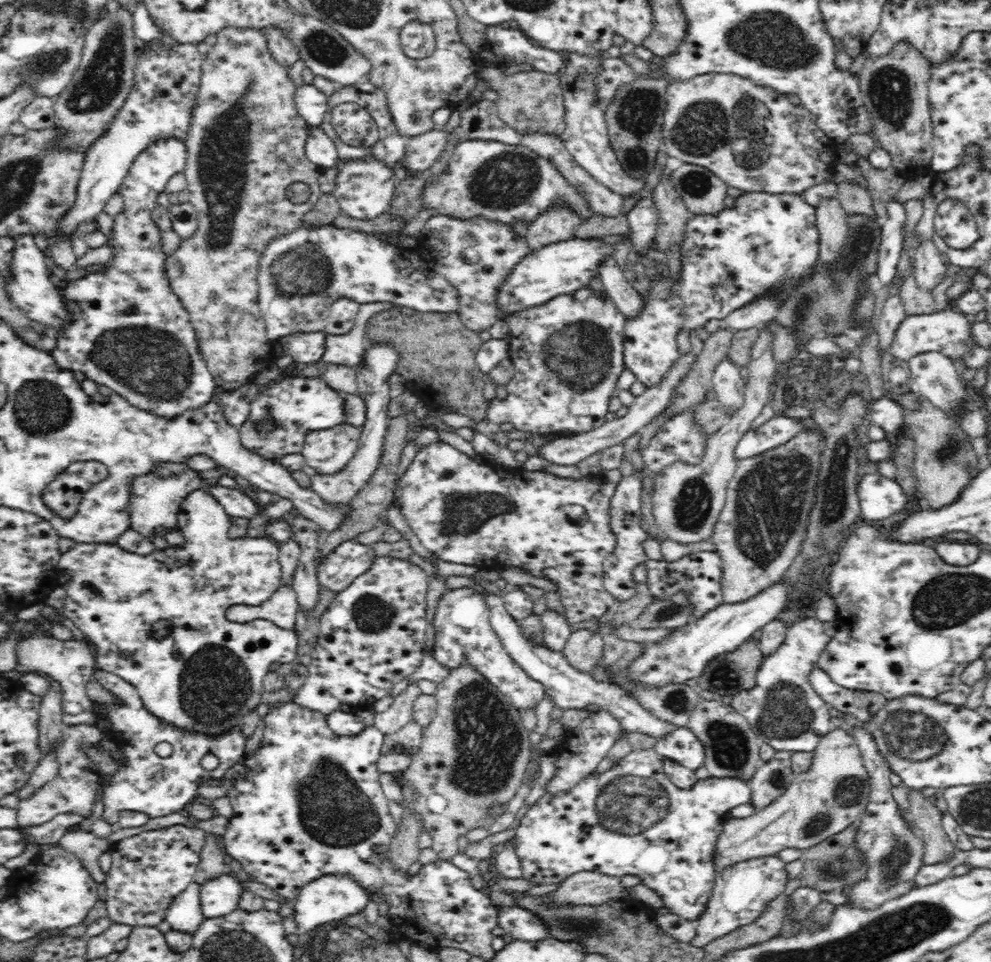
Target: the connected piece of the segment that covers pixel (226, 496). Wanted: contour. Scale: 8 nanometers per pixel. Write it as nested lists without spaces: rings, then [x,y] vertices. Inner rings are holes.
[[[221,485],[206,486],[204,490],[214,496],[214,499],[224,507],[226,514],[229,514],[231,518],[251,519],[260,514],[260,508],[256,507],[254,496],[247,492]]]

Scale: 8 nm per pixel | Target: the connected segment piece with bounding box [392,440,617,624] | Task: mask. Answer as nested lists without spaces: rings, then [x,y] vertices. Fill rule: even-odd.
[[[437,441],[421,448],[416,454],[414,461],[407,466],[405,473],[396,482],[394,488],[394,500],[392,505],[400,508],[405,520],[407,520],[412,532],[418,536],[418,540],[422,546],[435,554],[437,558],[445,560],[446,562],[454,562],[454,564],[468,564],[468,566],[476,566],[484,569],[499,569],[500,567],[520,567],[526,572],[540,578],[548,578],[556,585],[556,594],[560,597],[560,602],[564,606],[564,616],[569,624],[574,622],[583,622],[591,620],[592,618],[600,618],[604,616],[610,608],[614,609],[617,606],[617,600],[605,589],[603,585],[603,562],[605,558],[614,552],[616,548],[616,535],[610,530],[609,525],[609,510],[610,499],[614,494],[616,483],[608,483],[596,477],[582,478],[568,478],[552,476],[552,473],[530,471],[522,468],[522,472],[518,474],[504,474],[498,472],[496,467],[490,467],[481,463],[476,463],[468,454],[460,452],[454,446],[443,442]]]

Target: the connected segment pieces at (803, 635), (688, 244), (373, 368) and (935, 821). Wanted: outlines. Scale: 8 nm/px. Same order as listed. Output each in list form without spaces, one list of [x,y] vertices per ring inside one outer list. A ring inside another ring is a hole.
[[[806,617],[787,626],[784,642],[773,654],[768,655],[763,660],[755,677],[754,688],[742,690],[732,698],[732,707],[750,723],[758,740],[769,744],[776,751],[813,752],[822,738],[836,729],[836,726],[832,724],[833,711],[831,706],[826,705],[826,702],[816,694],[810,685],[810,674],[816,668],[817,661],[821,658],[822,652],[831,639],[824,633],[822,623],[816,617]]]
[[[750,192],[750,193],[745,193],[744,195],[741,195],[739,198],[737,198],[736,204],[733,208],[722,210],[722,212],[720,212],[718,215],[692,215],[692,217],[688,220],[686,226],[685,238],[681,245],[681,254],[682,254],[681,277],[677,281],[674,281],[673,278],[672,280],[660,280],[660,278],[655,278],[655,281],[651,282],[650,284],[651,289],[649,290],[647,297],[642,296],[642,305],[643,305],[642,313],[636,319],[628,319],[625,322],[625,328],[624,328],[625,341],[624,341],[624,356],[623,356],[625,368],[632,371],[632,373],[634,373],[634,376],[636,377],[636,380],[639,380],[640,382],[644,383],[646,385],[646,388],[653,387],[654,385],[657,385],[665,377],[665,374],[668,372],[668,369],[674,364],[674,361],[681,355],[679,351],[674,352],[674,338],[676,338],[676,335],[678,334],[678,332],[680,332],[680,330],[694,330],[694,328],[704,327],[705,324],[712,319],[718,319],[718,320],[724,319],[726,318],[726,316],[730,315],[734,310],[747,306],[746,304],[750,304],[750,302],[754,302],[756,298],[760,298],[760,296],[764,296],[766,292],[770,292],[770,288],[774,288],[776,284],[783,284],[783,289],[781,290],[781,300],[783,305],[783,301],[786,299],[786,296],[790,296],[790,294],[794,292],[794,288],[796,288],[798,284],[802,284],[802,282],[804,282],[804,274],[808,274],[808,272],[810,272],[810,270],[812,270],[812,268],[814,268],[814,266],[816,266],[816,264],[819,263],[819,241],[820,238],[819,238],[819,232],[817,227],[817,217],[815,216],[815,207],[811,206],[810,204],[807,204],[798,194],[787,194],[787,193],[769,194],[764,192],[756,192],[756,193]]]
[[[388,342],[371,344],[364,352],[362,364],[357,367],[357,392],[366,401],[366,422],[361,426],[359,447],[356,455],[344,470],[336,474],[316,474],[311,476],[311,489],[324,501],[348,505],[357,492],[370,480],[383,454],[384,436],[389,426],[390,417],[386,413],[390,402],[390,378],[395,373],[399,361],[399,352]]]
[[[910,791],[908,815],[925,843],[923,864],[940,864],[954,856],[956,846],[942,829],[942,814],[920,791]]]

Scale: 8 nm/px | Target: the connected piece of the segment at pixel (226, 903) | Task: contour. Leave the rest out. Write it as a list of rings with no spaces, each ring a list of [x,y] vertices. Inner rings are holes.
[[[229,871],[202,883],[200,904],[204,918],[221,917],[238,909],[243,891],[240,881]]]

